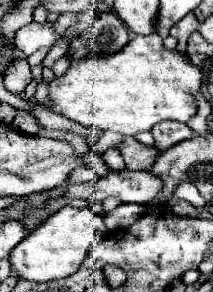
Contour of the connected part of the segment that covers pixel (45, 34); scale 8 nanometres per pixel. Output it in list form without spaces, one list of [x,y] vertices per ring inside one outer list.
[[[32,21],[30,25],[22,27],[16,31],[16,47],[24,55],[32,55],[40,47],[54,47],[58,43],[60,35],[56,35],[52,23],[36,23]]]

